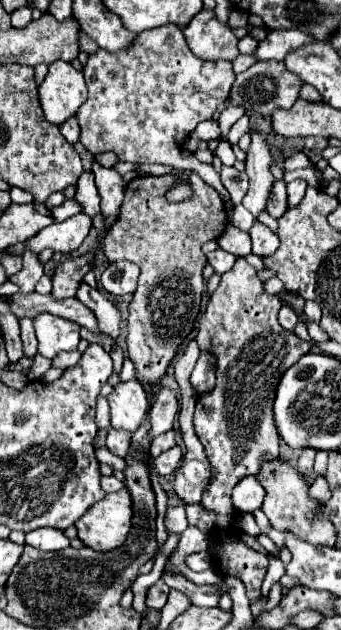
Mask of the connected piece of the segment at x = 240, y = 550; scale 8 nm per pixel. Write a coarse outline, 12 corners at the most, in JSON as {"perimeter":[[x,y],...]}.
{"perimeter":[[244,258],[200,318],[216,386],[198,396],[216,560],[252,603],[268,558],[226,542],[234,484],[280,452],[272,408],[310,342]]}

